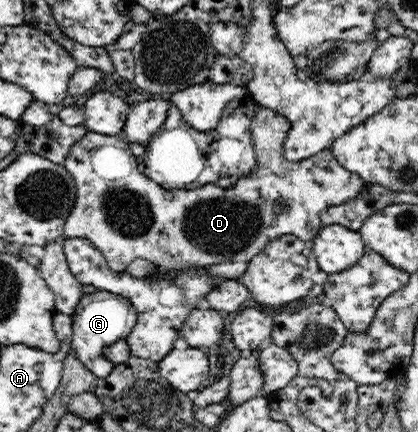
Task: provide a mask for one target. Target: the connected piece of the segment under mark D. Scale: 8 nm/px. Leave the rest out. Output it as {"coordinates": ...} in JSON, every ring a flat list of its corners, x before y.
{"coordinates":[[257,105,254,109,254,114,252,117,252,125,250,125,250,134,252,134,252,145,254,146,254,151,256,152,256,165,250,173,245,174,244,177,237,179,236,183,231,185,228,189,220,188,215,184,206,184,199,188,194,188,191,190,183,189,169,189,165,190,161,185,158,185,155,181,146,177,144,172,140,171,136,162,135,157,131,154,131,149,128,142,123,141,118,136,113,135,102,135,101,133,96,133,88,130,86,135,74,145,71,145,71,150,68,152,67,158,64,158,63,166,70,172,70,175,74,178,77,187,77,198,66,218,63,234,54,242,54,244,48,244,45,247,45,254,43,259,41,259,40,265,38,267,39,273,43,278,43,281,48,285,48,288,53,292,55,297,55,307,57,312,67,315,72,315,76,307,81,301,83,294,83,285,80,284,68,266,67,257,65,256,64,250,61,248,64,240,70,240,72,238,82,238,91,241,92,245,95,245,107,261,107,266,116,271,117,273,125,272,126,267,129,263,132,263,134,259,142,257,142,259,147,259,160,267,160,269,178,271,178,272,191,272,192,268,196,268,197,273,204,273,206,270,210,277,215,277,216,279,238,279,238,277,243,276,244,271,248,267,249,261,257,256,258,253,263,252,264,248,271,243,275,237,292,234,298,239,305,242,312,242,316,237,316,234,323,228,320,212,323,209,332,207,332,205,342,205,346,201,357,197,357,195,362,191,365,186,365,181,357,174,344,169,337,159,333,156,331,149,322,149,320,153,313,154,312,157,304,159,302,161,288,161,283,154,283,143,289,129,291,128,291,123,283,116,283,114,275,113,274,109,268,109,262,105]]}

